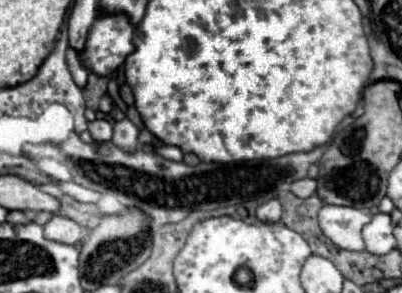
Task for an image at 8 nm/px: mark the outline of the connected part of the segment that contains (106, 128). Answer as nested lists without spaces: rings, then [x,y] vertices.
[[[95,120],[89,124],[89,134],[95,142],[109,142],[113,136],[113,126],[107,120]]]

